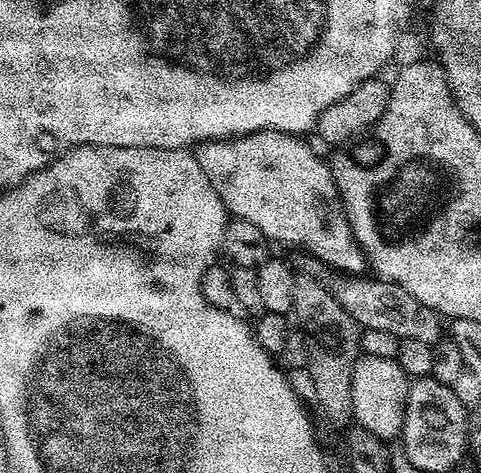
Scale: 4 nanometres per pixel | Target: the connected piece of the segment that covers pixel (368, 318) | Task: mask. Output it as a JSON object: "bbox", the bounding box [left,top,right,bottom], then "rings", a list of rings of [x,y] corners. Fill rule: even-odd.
{"bbox":[336,277,443,345],"rings":[[[357,277],[345,281],[341,288],[336,288],[337,300],[347,309],[347,313],[361,329],[384,329],[386,333],[395,333],[397,339],[411,341],[427,341],[434,345],[442,342],[443,319],[437,312],[427,309],[423,301],[415,301],[411,293],[407,293],[399,285],[386,283],[376,277]],[[442,331],[442,335],[441,335]]]}

